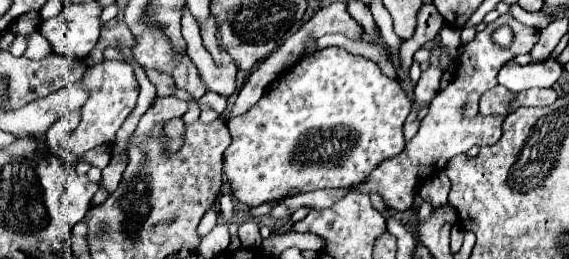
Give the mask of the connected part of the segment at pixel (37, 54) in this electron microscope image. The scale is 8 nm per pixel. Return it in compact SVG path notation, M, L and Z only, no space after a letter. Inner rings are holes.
M32 32L32 34L24 34L26 40L28 40L28 46L24 50L24 56L26 58L44 58L46 54L52 54L50 52L50 46L46 44L46 40L38 34L38 32Z

